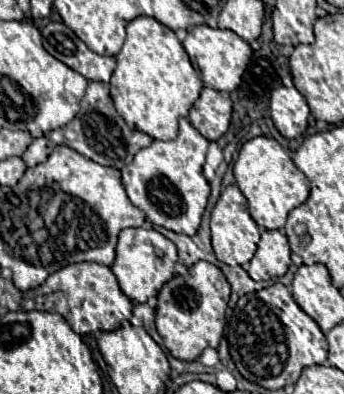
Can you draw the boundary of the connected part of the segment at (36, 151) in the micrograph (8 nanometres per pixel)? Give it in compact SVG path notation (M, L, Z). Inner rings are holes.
M42 136L42 138L34 138L34 142L28 146L28 150L22 154L22 160L26 162L28 168L34 168L38 164L42 164L52 152L52 142Z

